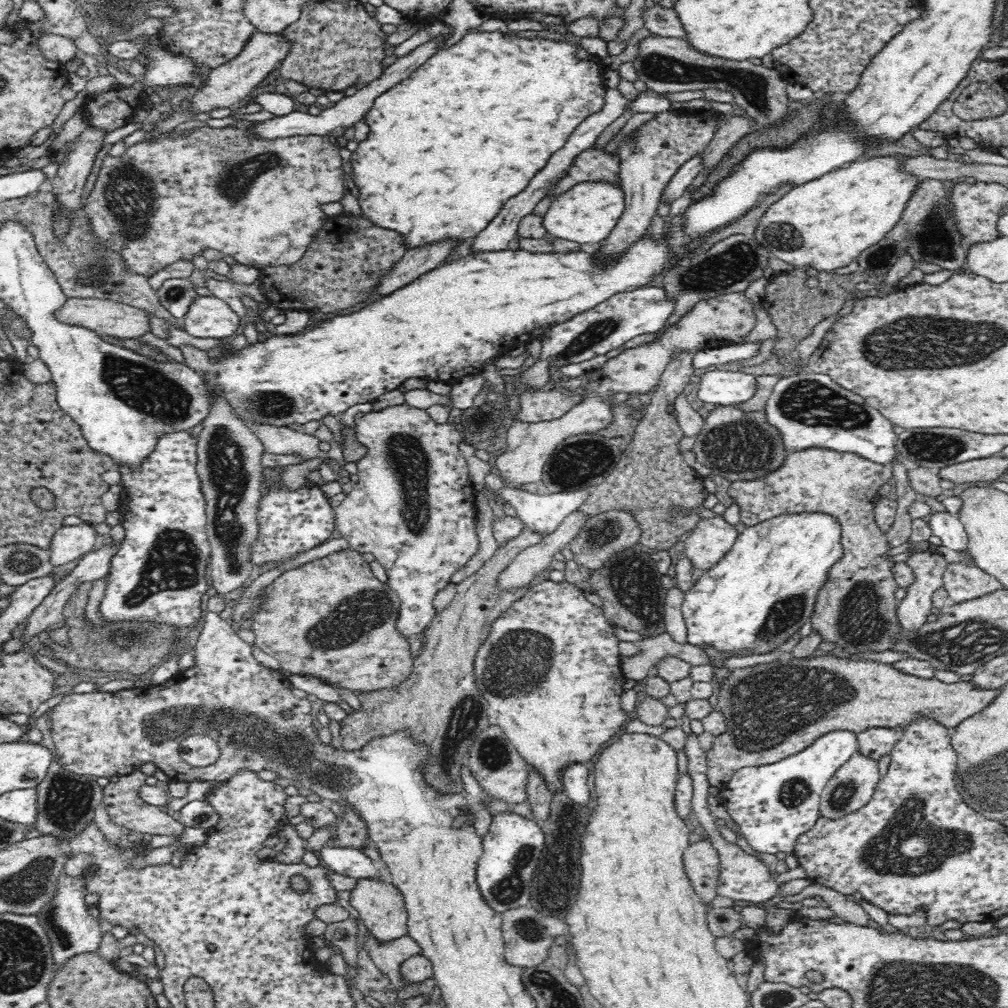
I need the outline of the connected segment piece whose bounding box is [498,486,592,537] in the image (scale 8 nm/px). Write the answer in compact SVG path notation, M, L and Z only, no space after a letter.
M503 486L498 492L516 510L518 518L532 532L542 537L554 532L560 522L584 504L592 488L563 492L514 490Z

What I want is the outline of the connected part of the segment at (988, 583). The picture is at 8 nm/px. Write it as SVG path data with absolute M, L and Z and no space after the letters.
M948 563L943 587L947 590L952 603L968 602L973 598L980 598L1003 588L996 578L986 574L976 564Z

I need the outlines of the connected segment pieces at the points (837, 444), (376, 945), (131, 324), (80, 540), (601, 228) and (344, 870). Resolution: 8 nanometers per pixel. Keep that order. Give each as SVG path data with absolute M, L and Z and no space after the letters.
M805 371L782 377L765 406L766 421L782 437L788 454L811 448L857 454L876 464L891 466L898 458L893 423L852 390L842 388L828 375Z
M367 932L363 948L381 972L391 978L388 990L394 992L404 988L400 972L403 962L416 954L423 954L421 946L410 935L396 938L390 942L378 942Z
M68 298L64 306L56 312L58 321L78 325L99 334L115 336L116 338L136 339L150 332L148 323L149 312L135 306L104 299Z
M60 526L60 530L52 536L50 544L50 561L52 565L60 566L68 562L75 562L84 554L92 551L96 532L88 526L74 528L72 526Z
M603 181L584 182L556 197L544 214L543 225L554 238L563 238L565 241L577 242L578 245L591 248L601 244L612 232L624 208L625 194L618 185Z
M354 847L321 848L322 862L333 872L352 878L384 878L382 870L363 851Z

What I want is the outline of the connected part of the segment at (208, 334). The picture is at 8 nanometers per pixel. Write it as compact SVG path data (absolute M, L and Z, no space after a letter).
M198 296L182 318L184 330L198 338L229 340L240 328L240 317L221 298Z

